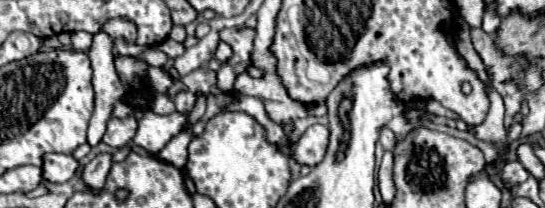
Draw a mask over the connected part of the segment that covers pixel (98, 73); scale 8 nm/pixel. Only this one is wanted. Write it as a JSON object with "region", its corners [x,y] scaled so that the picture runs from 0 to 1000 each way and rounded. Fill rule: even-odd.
{"region":[[[182,144],[171,163],[171,202],[163,221],[163,288],[171,327],[171,423],[174,423],[174,538],[163,577],[160,683],[178,702],[193,644],[196,587],[204,567],[207,510],[222,481],[233,423],[218,394],[218,365],[207,317],[207,192],[196,154]]]}

